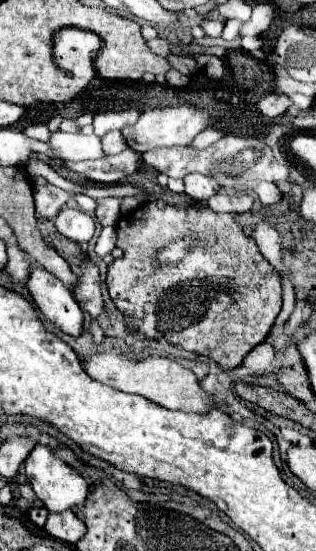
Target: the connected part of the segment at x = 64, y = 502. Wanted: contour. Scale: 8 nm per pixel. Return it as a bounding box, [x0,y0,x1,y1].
[24,445,88,513]

